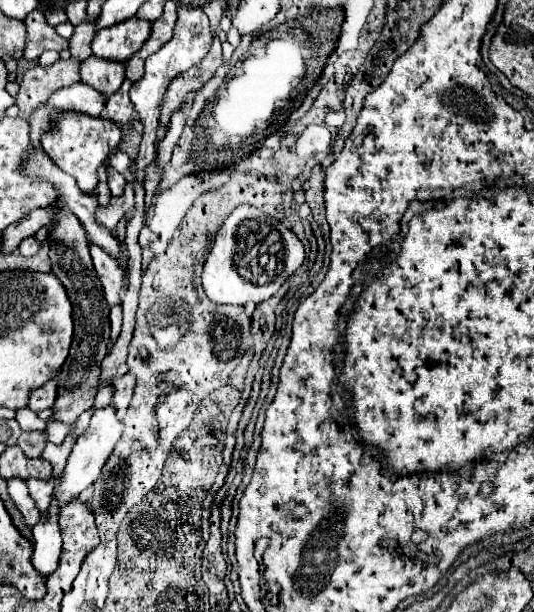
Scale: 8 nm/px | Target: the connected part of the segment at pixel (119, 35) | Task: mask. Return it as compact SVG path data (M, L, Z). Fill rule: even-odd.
M131 17L131 21L123 21L121 25L113 25L113 29L101 29L95 33L91 41L91 51L99 59L107 61L125 61L149 37L151 23L145 19Z

